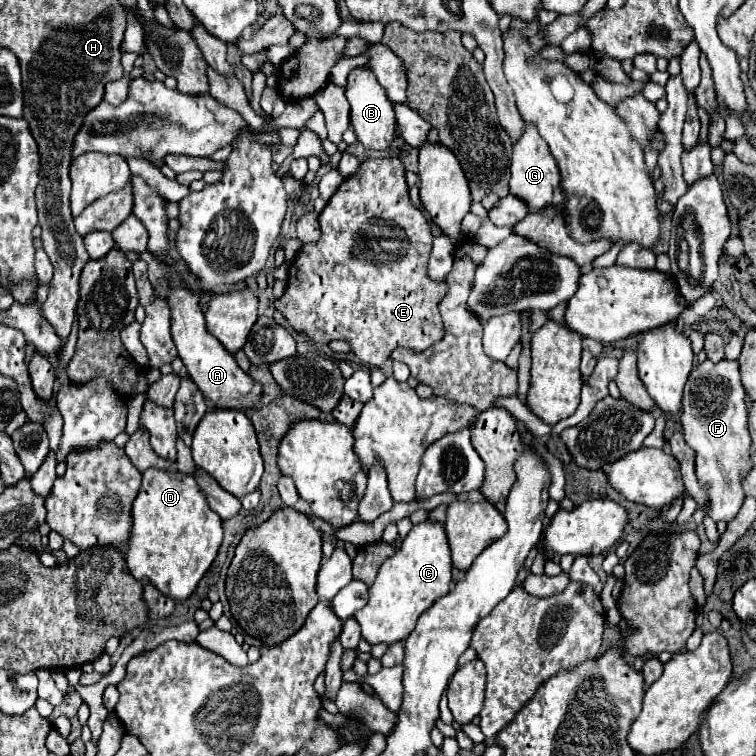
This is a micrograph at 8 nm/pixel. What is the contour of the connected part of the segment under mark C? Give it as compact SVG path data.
M421 521L413 525L401 543L401 549L381 565L375 583L369 587L369 603L355 613L363 639L371 645L391 645L405 639L415 629L417 617L439 597L447 595L451 589L451 571L453 561L445 525L439 521Z

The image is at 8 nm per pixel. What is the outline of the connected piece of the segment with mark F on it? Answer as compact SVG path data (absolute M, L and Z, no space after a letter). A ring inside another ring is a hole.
M721 359L719 363L703 361L697 369L691 371L689 381L683 393L683 409L681 423L687 445L697 453L697 479L699 483L709 485L711 507L697 509L693 513L693 521L701 525L703 517L709 515L713 521L731 521L739 507L743 505L745 493L741 489L743 475L751 469L749 447L751 437L747 431L747 405L745 405L745 389L741 385L739 363Z

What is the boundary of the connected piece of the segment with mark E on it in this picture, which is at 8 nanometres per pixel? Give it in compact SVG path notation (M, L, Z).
M399 159L363 161L359 171L349 175L329 199L319 215L319 225L323 231L321 239L315 245L303 245L289 269L289 287L285 295L275 301L275 307L295 331L307 333L317 343L335 339L347 341L351 353L373 367L383 367L389 353L397 347L423 351L443 337L439 303L449 287L445 281L433 281L427 275L433 243L431 223L423 211L411 205L405 167Z

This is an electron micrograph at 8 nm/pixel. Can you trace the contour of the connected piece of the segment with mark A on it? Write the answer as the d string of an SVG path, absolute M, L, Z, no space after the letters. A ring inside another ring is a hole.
M171 277L169 283L171 283L171 291L167 293L167 299L169 299L169 305L173 309L173 315L171 315L173 317L171 319L173 321L171 323L173 341L177 343L179 357L185 363L193 383L217 407L237 409L237 411L247 411L247 409L257 407L261 403L261 397L263 397L263 385L259 381L255 381L253 377L249 377L237 365L235 357L205 329L203 311L199 307L199 295L181 287L181 281L175 277Z

